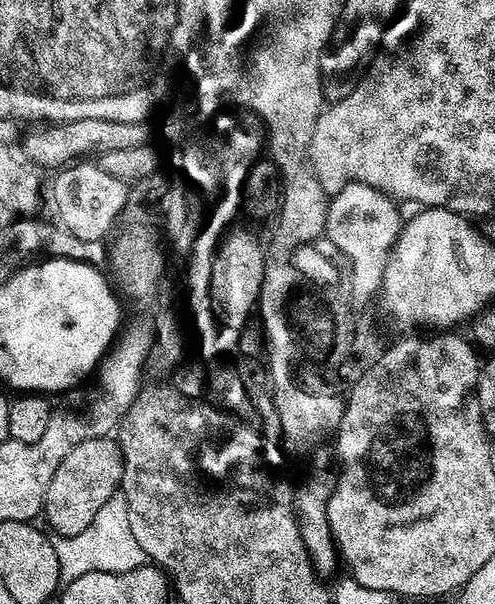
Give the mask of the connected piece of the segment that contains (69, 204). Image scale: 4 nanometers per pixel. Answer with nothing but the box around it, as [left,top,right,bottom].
[54,162,128,241]

